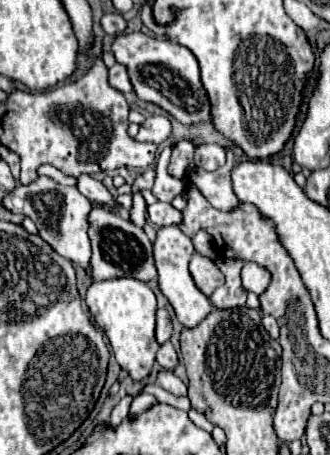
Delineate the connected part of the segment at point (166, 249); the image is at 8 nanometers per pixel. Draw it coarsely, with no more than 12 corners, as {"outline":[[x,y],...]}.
{"outline":[[178,225],[158,229],[158,285],[190,329],[214,309],[188,271],[194,245]]}

